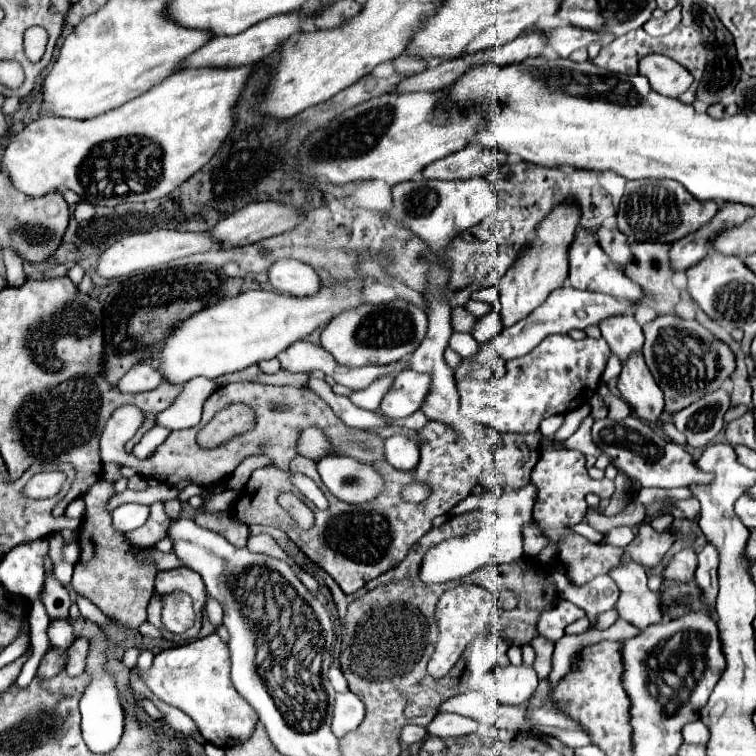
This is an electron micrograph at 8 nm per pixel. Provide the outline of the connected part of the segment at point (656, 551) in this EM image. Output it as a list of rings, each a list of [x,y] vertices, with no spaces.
[[[648,521],[638,525],[638,535],[624,547],[624,553],[630,555],[636,563],[644,567],[656,567],[660,565],[666,551],[676,541],[676,529],[668,527],[662,533],[652,529]]]

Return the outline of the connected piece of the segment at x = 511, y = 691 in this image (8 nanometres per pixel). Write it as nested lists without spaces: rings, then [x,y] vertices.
[[[524,663],[498,667],[492,675],[494,675],[494,693],[500,703],[508,703],[510,699],[522,701],[524,697],[530,699],[532,693],[536,691],[534,687],[538,685],[538,675],[534,667],[528,667]]]

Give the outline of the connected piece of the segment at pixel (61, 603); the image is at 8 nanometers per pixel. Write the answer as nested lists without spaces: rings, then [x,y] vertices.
[[[50,557],[44,559],[44,569],[46,569],[46,583],[44,583],[44,589],[42,589],[42,603],[48,611],[48,617],[50,619],[66,619],[68,609],[70,609],[70,595],[56,581],[56,577],[52,573]]]

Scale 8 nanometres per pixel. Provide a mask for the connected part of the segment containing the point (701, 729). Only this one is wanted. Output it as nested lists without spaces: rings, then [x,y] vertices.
[[[694,721],[682,729],[682,737],[686,743],[706,743],[708,741],[708,729],[702,721]]]

